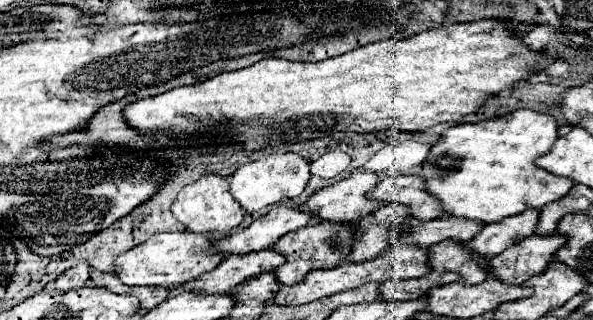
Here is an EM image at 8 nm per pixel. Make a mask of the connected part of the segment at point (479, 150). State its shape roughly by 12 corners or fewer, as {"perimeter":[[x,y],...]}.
{"perimeter":[[555,119],[453,125],[423,161],[447,215],[497,223],[573,185],[535,167]]}

